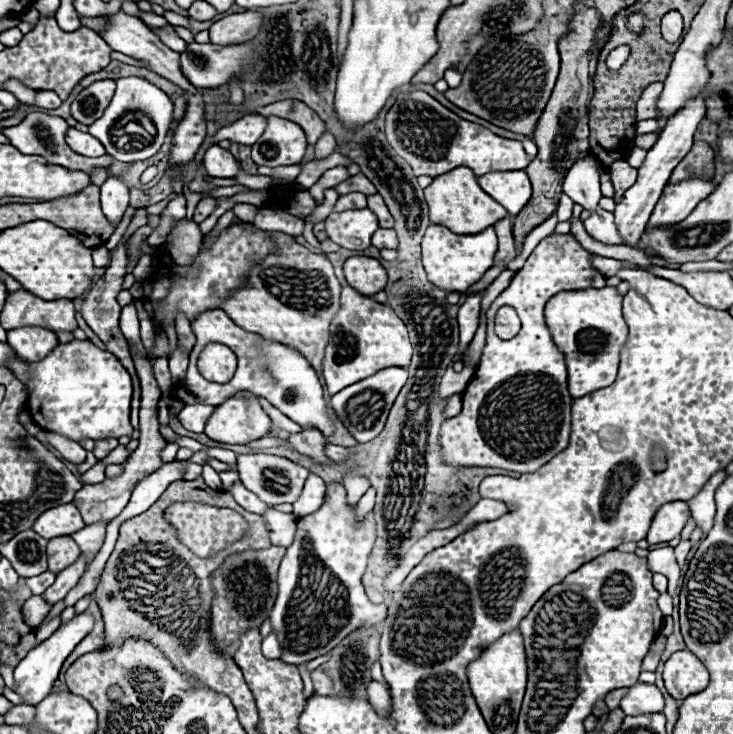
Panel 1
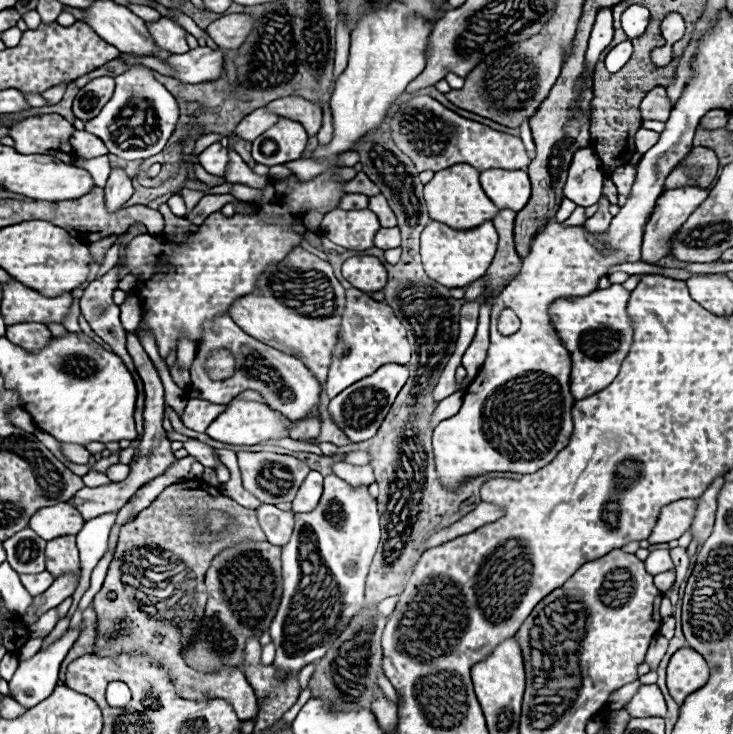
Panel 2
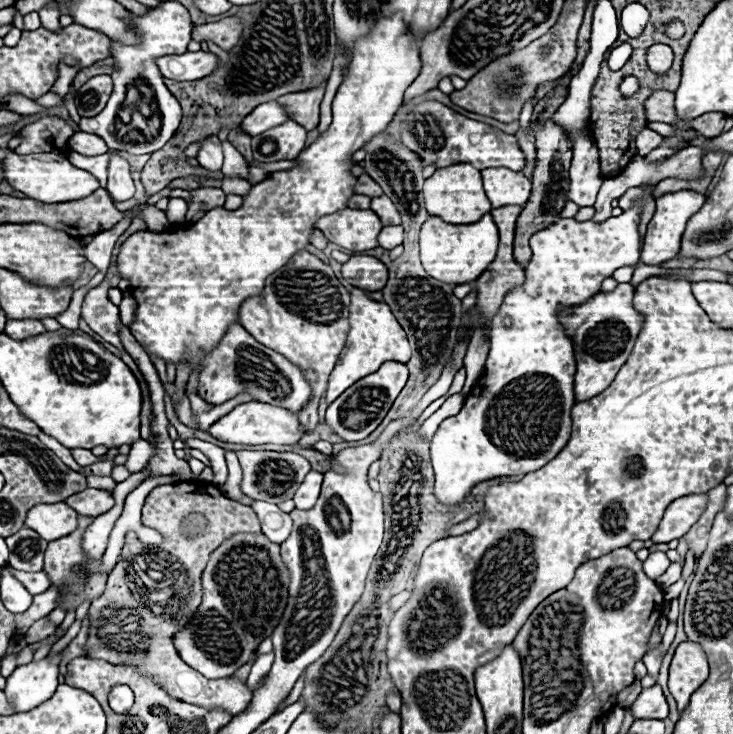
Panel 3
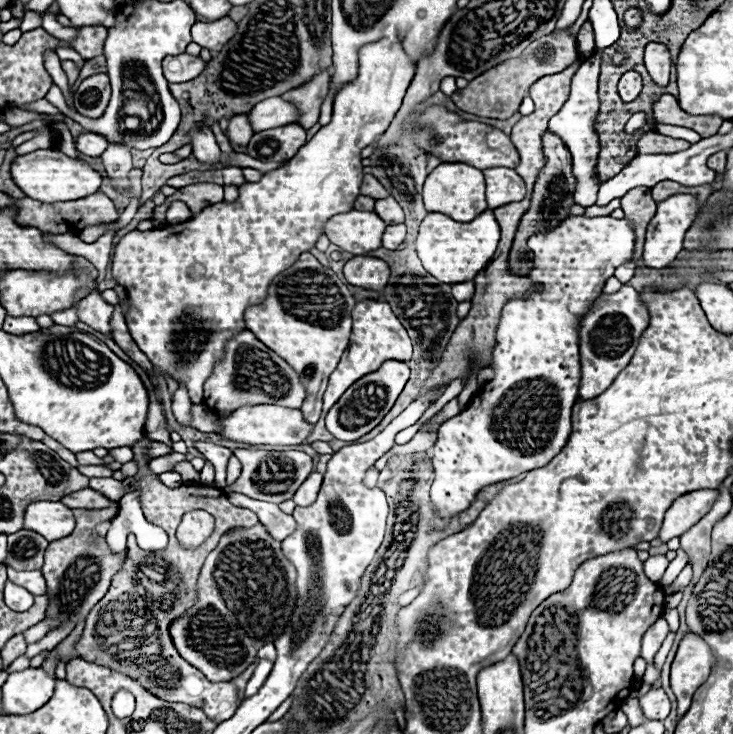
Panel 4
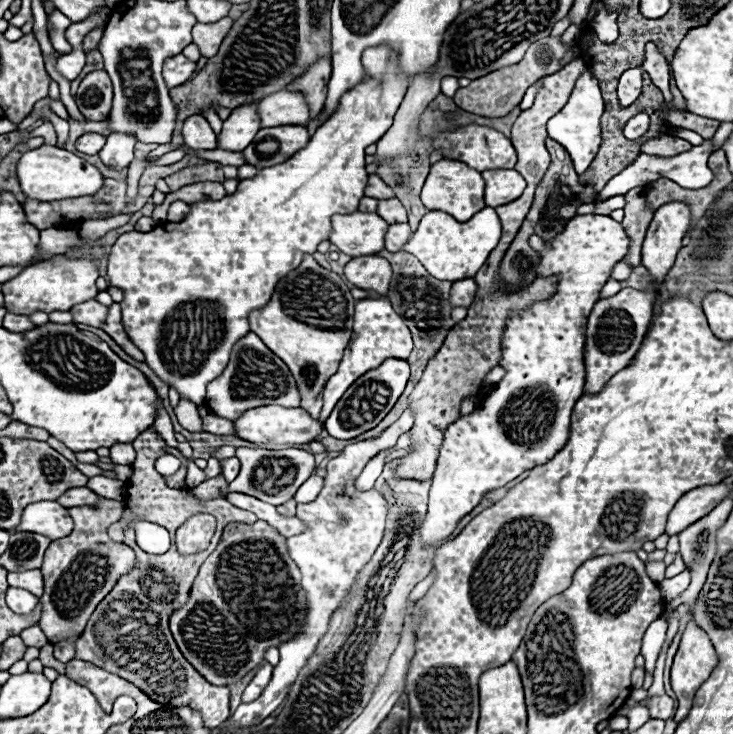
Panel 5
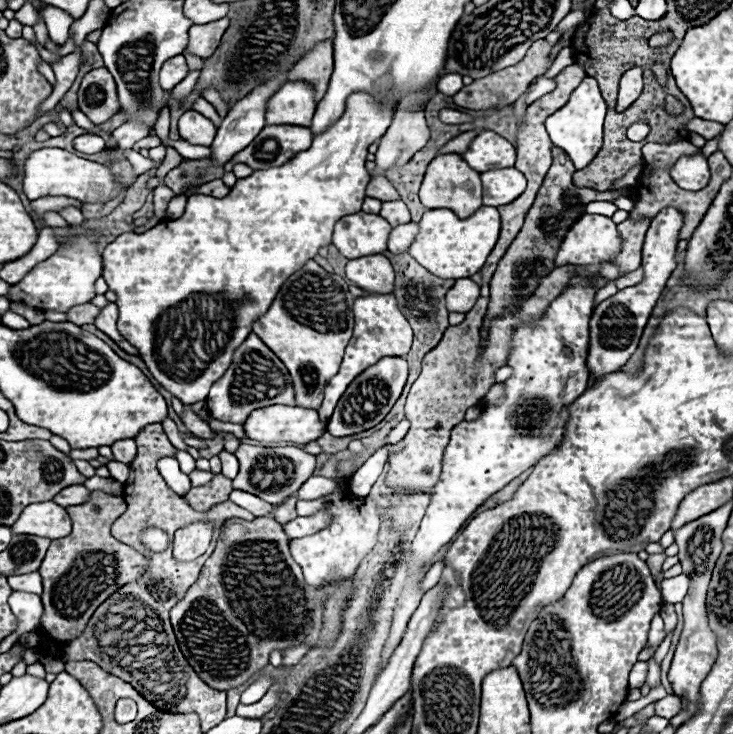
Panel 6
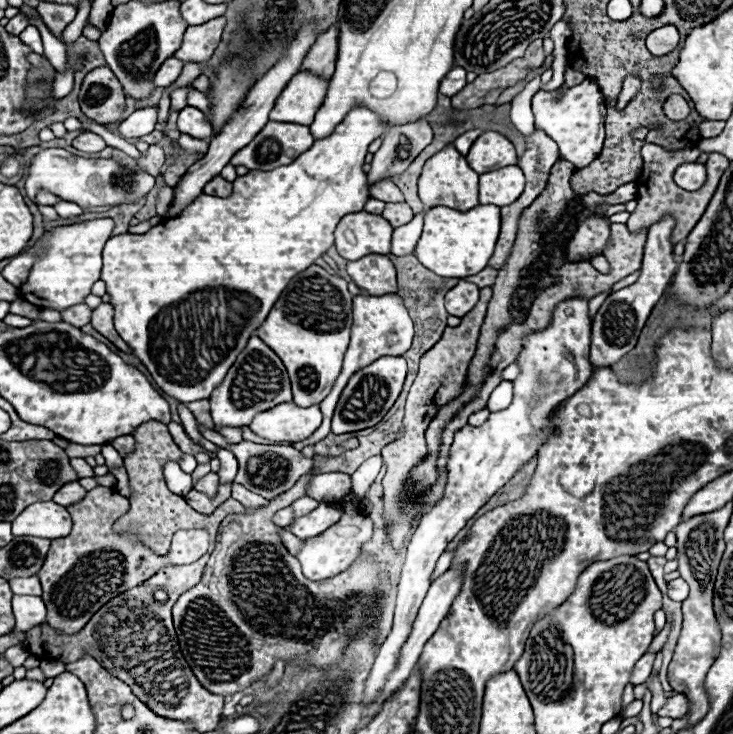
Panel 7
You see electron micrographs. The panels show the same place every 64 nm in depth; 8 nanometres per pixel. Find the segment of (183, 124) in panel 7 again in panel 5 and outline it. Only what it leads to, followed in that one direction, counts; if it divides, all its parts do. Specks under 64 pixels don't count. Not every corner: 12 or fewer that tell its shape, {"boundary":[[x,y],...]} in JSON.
{"boundary":[[202,116],[182,128],[190,150],[216,150],[216,134]]}

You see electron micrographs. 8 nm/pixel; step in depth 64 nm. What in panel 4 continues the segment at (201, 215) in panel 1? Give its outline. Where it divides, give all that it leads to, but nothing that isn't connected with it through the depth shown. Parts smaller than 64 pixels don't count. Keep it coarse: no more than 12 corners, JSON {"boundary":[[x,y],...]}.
{"boundary":[[192,184],[172,196],[198,214],[224,200],[218,184]]}

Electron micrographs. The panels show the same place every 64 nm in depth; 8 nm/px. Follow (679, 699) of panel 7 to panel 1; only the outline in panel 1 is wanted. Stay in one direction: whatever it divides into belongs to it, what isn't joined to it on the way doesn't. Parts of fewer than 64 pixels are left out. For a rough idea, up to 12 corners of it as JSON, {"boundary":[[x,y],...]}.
{"boundary":[[636,682],[620,700],[624,714],[662,712],[654,684]]}

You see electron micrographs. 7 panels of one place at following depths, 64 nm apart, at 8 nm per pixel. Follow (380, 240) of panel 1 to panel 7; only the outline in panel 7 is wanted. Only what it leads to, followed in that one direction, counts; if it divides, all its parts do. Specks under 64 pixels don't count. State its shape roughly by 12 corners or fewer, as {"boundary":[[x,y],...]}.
{"boundary":[[422,214],[394,228],[392,254],[408,256],[422,232]]}

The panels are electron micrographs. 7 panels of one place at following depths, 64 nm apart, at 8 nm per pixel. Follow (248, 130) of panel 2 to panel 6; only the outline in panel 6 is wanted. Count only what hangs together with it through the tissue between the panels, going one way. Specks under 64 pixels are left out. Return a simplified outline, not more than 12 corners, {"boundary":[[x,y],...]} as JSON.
{"boundary":[[286,82],[266,104],[266,124],[310,126],[314,90]]}

